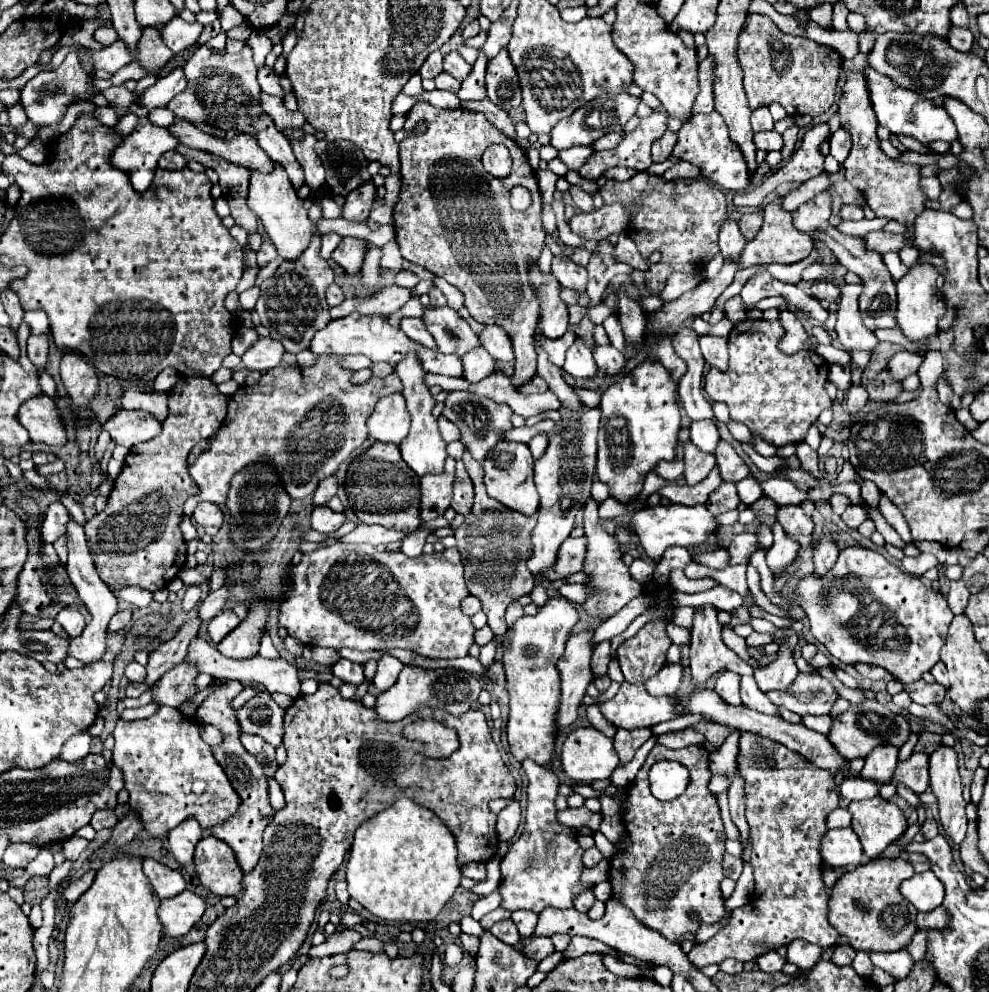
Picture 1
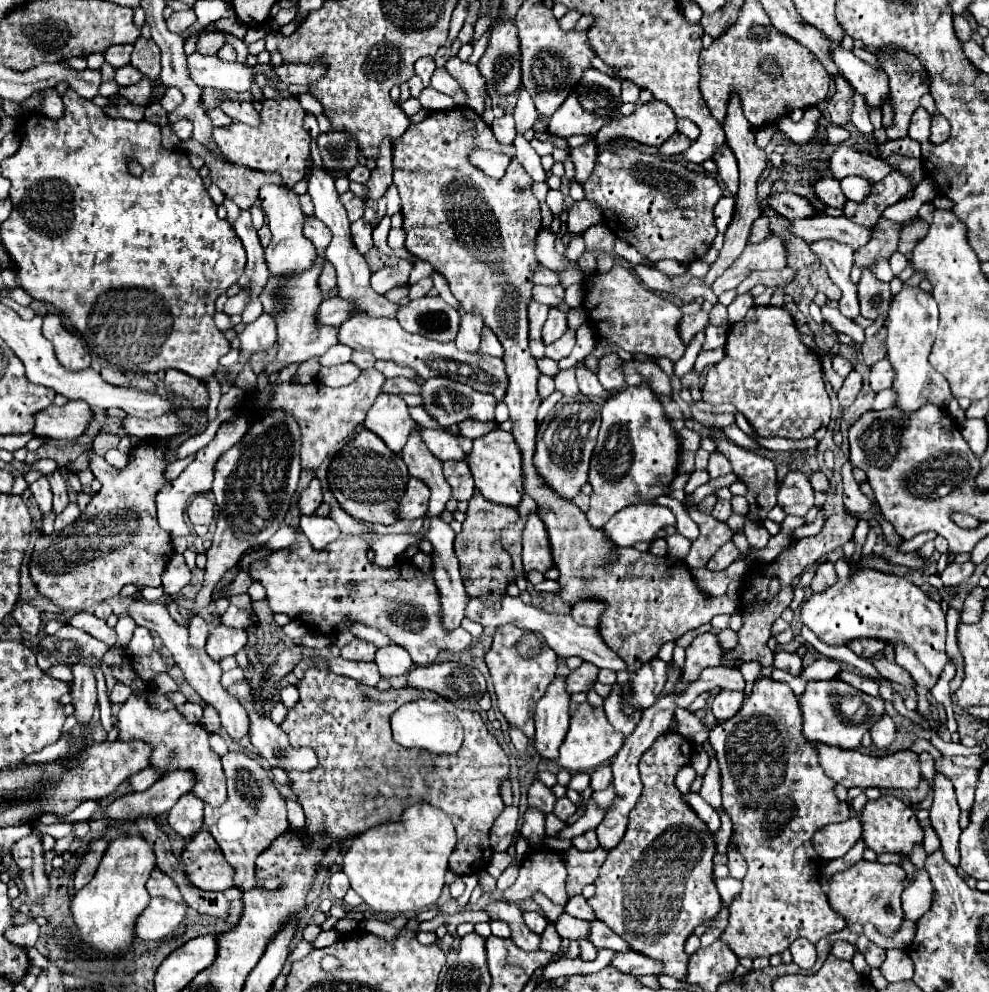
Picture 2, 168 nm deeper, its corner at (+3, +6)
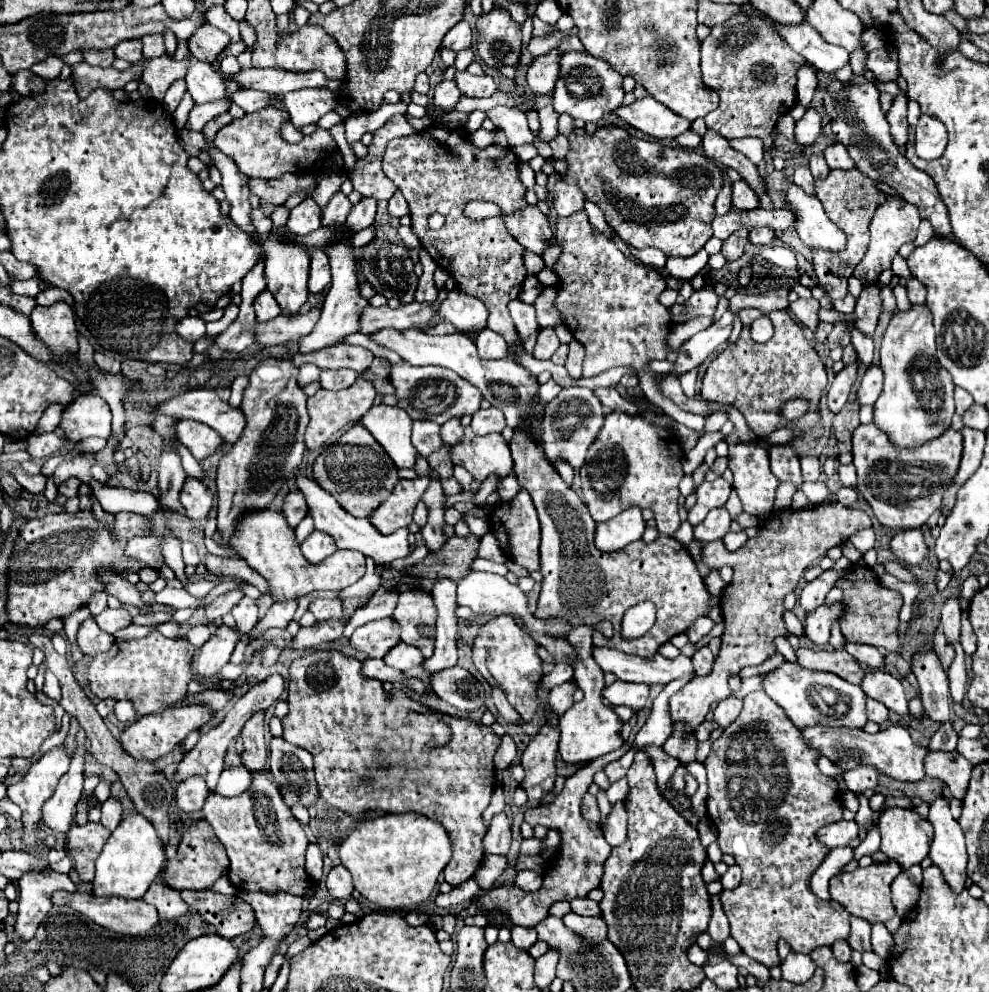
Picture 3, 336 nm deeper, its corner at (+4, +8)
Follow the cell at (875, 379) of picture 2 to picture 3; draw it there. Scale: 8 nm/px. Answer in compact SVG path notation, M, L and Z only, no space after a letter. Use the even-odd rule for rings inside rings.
M870 365L864 373L860 389L858 389L858 403L872 405L874 399L878 399L880 391L882 391L882 369L878 365Z

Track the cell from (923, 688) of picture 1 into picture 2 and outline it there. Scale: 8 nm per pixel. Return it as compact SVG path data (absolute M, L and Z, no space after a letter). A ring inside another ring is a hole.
M881 657L881 659L875 659L873 661L873 667L879 671L879 675L883 679L889 679L889 681L899 683L899 685L909 687L909 689L915 687L915 681L911 681L911 675L903 667L899 667L895 661L889 661L889 659Z

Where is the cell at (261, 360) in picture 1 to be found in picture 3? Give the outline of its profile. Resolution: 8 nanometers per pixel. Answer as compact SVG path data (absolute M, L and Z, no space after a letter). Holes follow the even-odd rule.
M266 289L258 295L258 299L254 301L254 311L256 311L256 321L258 323L268 323L270 319L278 317L282 311L274 299L274 295Z

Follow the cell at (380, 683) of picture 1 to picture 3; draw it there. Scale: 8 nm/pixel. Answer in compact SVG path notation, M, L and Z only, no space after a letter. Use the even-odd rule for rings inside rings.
M398 643L398 647L392 647L386 657L384 657L384 663L390 665L390 667L396 667L400 671L410 671L414 667L418 667L422 663L422 653L416 649L416 647L410 647L406 643Z

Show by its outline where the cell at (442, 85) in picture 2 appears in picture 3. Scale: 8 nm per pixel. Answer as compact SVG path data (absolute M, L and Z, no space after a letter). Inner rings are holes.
M444 79L444 81L440 81L440 83L436 85L436 89L434 89L434 103L436 103L438 107L442 107L444 111L450 111L450 109L456 105L458 97L460 97L460 91L458 91L458 87L456 87L454 81Z

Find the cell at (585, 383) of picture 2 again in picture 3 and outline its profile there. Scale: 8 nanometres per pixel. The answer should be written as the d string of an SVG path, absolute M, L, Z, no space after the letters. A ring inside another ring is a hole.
M596 387L596 389L594 389L594 395L600 399L600 403L602 403L604 407L608 407L608 409L612 409L612 411L614 411L614 409L622 409L622 411L626 411L626 413L638 413L638 409L636 409L634 405L626 403L614 387L610 387L610 389L606 389L606 387Z

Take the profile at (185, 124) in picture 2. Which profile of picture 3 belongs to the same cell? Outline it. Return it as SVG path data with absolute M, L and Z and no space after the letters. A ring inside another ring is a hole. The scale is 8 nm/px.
M214 101L214 103L204 103L204 105L194 105L194 109L188 115L188 129L192 131L202 131L204 125L214 119L216 115L228 111L230 103L228 101Z

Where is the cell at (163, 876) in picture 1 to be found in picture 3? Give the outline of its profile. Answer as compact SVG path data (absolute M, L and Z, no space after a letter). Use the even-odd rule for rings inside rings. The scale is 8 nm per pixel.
M154 881L144 895L144 901L152 903L162 919L174 919L188 911L188 905L182 901L180 891L168 887L164 881Z

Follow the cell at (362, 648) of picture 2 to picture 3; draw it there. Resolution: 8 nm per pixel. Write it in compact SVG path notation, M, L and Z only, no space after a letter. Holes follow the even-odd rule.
M392 619L370 621L352 633L350 643L352 643L352 647L366 653L368 657L382 659L388 653L388 645L392 649L396 643L400 643L398 627Z

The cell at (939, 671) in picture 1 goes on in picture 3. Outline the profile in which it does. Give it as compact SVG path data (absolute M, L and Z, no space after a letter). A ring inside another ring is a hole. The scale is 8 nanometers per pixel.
M940 626L936 630L934 643L936 644L935 649L940 657L942 666L944 667L944 669L946 669L947 672L949 666L955 658L955 651L950 645L947 645L946 637Z

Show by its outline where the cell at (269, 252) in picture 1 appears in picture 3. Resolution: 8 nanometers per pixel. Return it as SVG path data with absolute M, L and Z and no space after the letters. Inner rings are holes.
M254 209L254 211L252 211L252 219L254 219L254 225L256 225L260 237L266 239L266 237L270 235L270 231L272 231L272 219L266 217L266 215L262 213L262 209Z

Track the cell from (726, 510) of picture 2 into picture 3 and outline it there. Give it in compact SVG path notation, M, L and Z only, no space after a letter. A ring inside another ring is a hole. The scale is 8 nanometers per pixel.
M716 507L714 511L710 511L706 515L706 519L694 527L694 537L698 541L714 541L714 539L722 539L728 531L730 531L730 515L726 511L726 507Z

